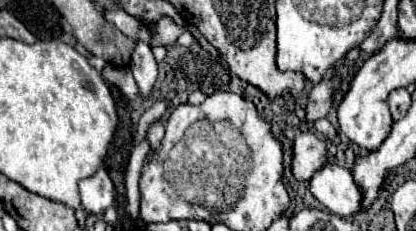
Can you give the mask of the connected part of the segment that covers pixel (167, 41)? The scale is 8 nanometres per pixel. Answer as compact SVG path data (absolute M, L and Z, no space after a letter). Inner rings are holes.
M161 17L157 21L157 35L153 35L151 45L171 45L177 41L177 37L187 31L187 23L185 25L175 25L175 21L171 21L171 17Z

